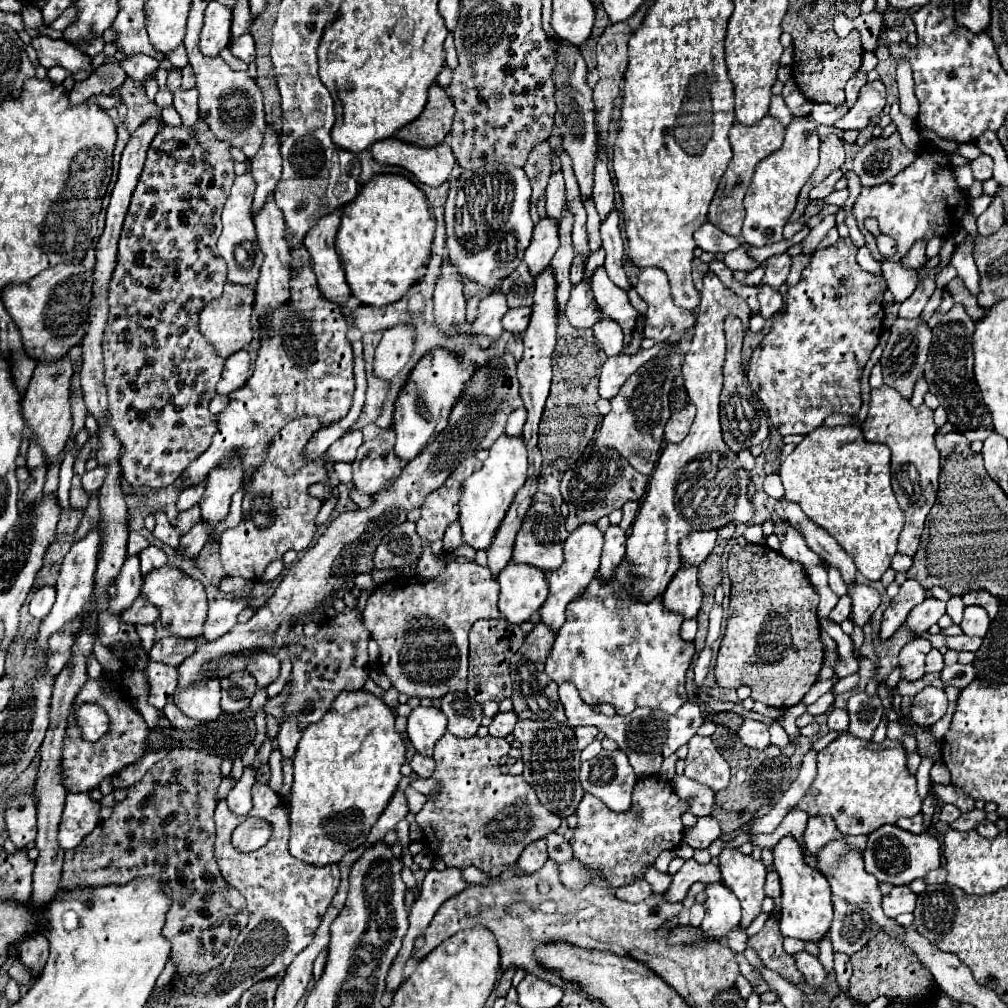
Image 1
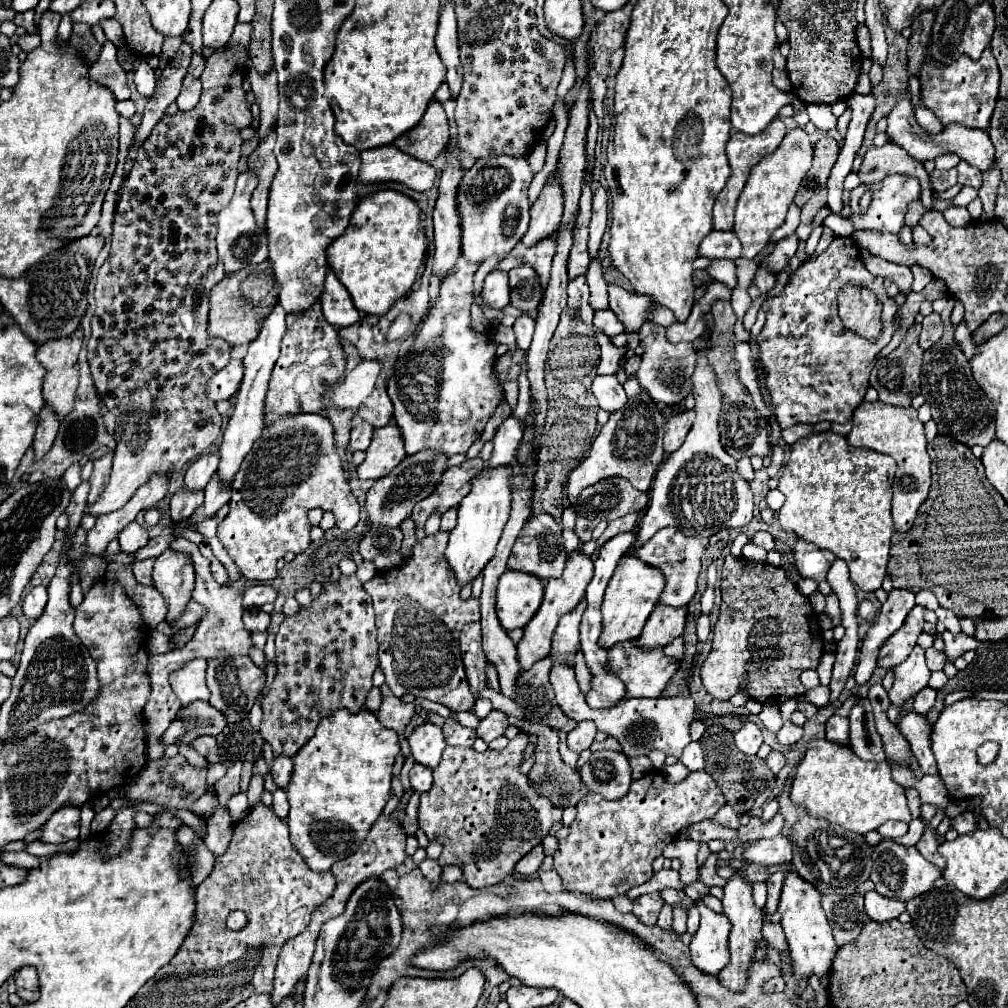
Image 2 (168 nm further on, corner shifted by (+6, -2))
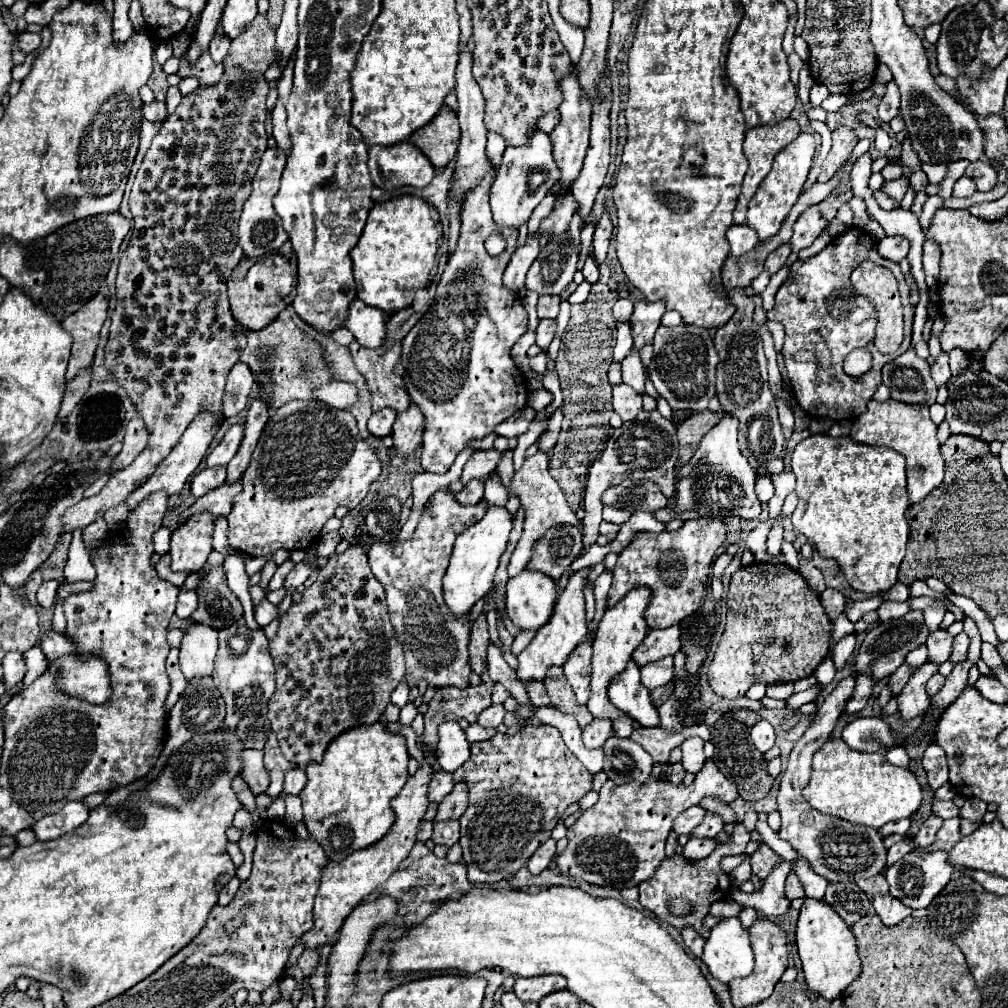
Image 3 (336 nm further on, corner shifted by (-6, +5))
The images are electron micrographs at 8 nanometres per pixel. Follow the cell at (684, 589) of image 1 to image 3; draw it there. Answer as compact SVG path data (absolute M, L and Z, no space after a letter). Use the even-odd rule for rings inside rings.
M676 624L674 628L650 630L648 636L644 638L644 644L640 644L632 654L632 660L642 668L650 662L674 656L678 650L680 650L680 628Z

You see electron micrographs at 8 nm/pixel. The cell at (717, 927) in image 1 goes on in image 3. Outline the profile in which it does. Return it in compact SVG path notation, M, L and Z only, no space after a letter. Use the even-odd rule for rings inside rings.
M724 918L712 928L704 946L702 962L722 984L728 984L732 978L746 978L754 970L750 936L738 918Z

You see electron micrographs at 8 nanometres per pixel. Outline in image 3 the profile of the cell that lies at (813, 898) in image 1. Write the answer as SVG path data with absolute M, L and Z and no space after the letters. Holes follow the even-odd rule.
M812 898L804 900L796 924L796 946L808 988L830 1002L840 998L842 992L852 984L852 980L860 976L856 936L852 934L850 926L826 902L816 902Z

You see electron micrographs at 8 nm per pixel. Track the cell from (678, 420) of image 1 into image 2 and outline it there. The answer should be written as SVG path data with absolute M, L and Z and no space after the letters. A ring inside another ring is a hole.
M682 411L668 419L668 423L664 425L664 451L666 453L676 451L684 443L684 437L690 431L692 423L694 423L694 411Z

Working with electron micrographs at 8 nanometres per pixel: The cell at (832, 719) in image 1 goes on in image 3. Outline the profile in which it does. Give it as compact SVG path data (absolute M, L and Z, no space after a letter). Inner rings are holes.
M858 718L846 724L842 732L842 740L860 752L880 752L886 754L896 746L896 738L884 718Z

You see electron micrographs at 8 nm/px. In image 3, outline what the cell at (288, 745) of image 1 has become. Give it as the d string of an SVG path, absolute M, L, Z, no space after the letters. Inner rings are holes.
M288 770L286 780L284 780L284 794L298 796L306 784L306 774L304 770Z

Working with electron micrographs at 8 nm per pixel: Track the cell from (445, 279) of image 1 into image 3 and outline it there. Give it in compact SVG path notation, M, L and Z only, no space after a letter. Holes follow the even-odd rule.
M460 52L460 62L458 62L458 70L456 70L456 94L458 94L458 120L460 120L460 128L462 128L462 140L458 146L458 158L456 158L456 182L454 182L454 194L458 196L458 204L464 202L464 194L468 192L468 188L472 188L478 180L482 180L482 176L492 168L488 158L486 158L486 124L484 124L484 98L480 94L480 88L472 76L472 54Z

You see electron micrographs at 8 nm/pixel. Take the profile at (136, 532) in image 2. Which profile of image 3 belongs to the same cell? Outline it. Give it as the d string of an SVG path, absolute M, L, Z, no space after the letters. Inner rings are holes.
M162 526L154 534L154 550L156 550L156 554L160 554L160 556L168 554L168 550L170 550L170 536L172 536L172 532L166 526Z

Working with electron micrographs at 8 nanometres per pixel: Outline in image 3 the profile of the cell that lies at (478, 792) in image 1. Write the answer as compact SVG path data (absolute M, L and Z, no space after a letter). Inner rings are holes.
M528 726L514 736L496 734L488 742L472 744L470 760L454 772L454 782L460 780L466 780L470 796L468 808L460 816L460 846L468 866L468 880L474 884L492 884L516 874L536 848L550 838L564 810L592 790L592 774L568 750L560 732L552 726Z

